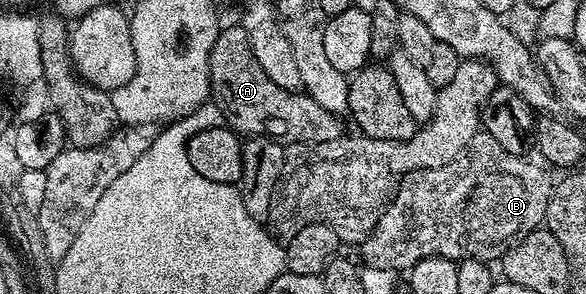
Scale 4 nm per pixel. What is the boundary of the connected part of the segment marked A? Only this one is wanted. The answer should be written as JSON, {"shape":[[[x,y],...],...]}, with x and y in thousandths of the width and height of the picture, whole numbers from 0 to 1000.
{"shape":[[[398,82],[375,105],[367,136],[367,163],[360,163],[357,207],[357,299],[362,344],[370,344],[377,371],[382,425],[389,429],[406,463],[451,463],[471,469],[481,486],[497,483],[563,483],[584,466],[584,405],[577,391],[558,381],[558,367],[538,354],[519,313],[495,313],[476,299],[449,231],[442,231],[442,204],[435,204],[435,177],[428,177],[428,150],[422,136],[422,109],[408,82]]]}

